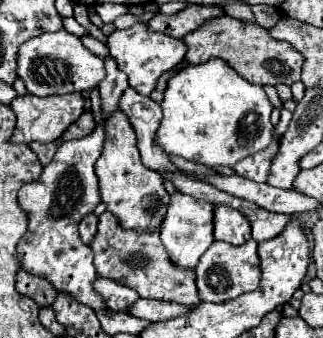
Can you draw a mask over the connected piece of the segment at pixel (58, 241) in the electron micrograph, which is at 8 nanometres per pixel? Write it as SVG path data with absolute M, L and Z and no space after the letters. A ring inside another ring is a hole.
M106 56L104 64L106 64L106 78L98 86L102 98L102 120L88 136L80 140L60 142L52 162L42 168L40 178L24 184L18 194L18 202L22 210L28 214L28 232L18 244L20 266L30 274L48 278L56 290L70 292L78 302L90 306L92 310L102 310L104 300L92 290L92 282L96 278L96 268L92 264L94 254L80 240L78 222L86 214L90 214L100 202L94 162L102 154L102 146L106 138L106 122L114 114L114 110L118 110L118 100L124 88L128 88L126 74L118 70L116 60L112 56Z

